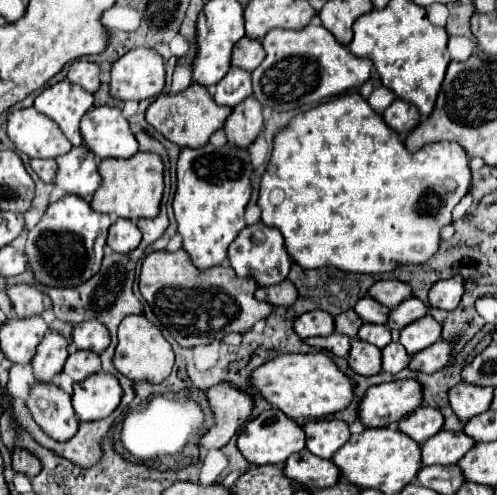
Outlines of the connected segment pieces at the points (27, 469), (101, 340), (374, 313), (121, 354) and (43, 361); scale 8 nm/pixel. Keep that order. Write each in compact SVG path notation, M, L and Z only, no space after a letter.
M14 450L12 466L14 466L14 472L26 474L28 478L34 478L40 472L40 462L26 450Z
M82 322L74 326L72 342L78 350L92 350L96 354L102 354L110 344L110 334L100 322Z
M364 296L356 302L354 306L354 312L364 320L364 322L378 322L378 324L386 324L388 320L388 314L390 314L390 308L380 304L378 300L370 298L370 296Z
M128 316L118 326L118 346L112 358L114 368L128 376L132 382L150 382L150 384L162 384L174 364L174 352L170 342L162 336L162 332L150 324L144 316Z
M50 330L44 336L44 342L40 342L38 352L30 362L36 380L42 384L50 384L54 376L62 372L66 358L68 358L68 342L60 332Z

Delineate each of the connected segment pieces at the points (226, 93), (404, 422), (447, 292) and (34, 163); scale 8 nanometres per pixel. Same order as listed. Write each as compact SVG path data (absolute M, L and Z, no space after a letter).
M230 68L230 72L216 84L214 102L220 104L220 106L234 108L236 104L240 104L250 94L252 94L250 72L238 70L238 68Z
M420 406L412 414L400 420L400 430L414 438L418 444L424 444L428 438L438 434L444 426L444 416L440 410L430 406Z
M460 274L446 280L438 280L430 290L430 306L454 310L462 294L464 294L464 278Z
M30 160L30 166L40 176L40 180L54 182L54 176L56 176L56 162L54 160Z

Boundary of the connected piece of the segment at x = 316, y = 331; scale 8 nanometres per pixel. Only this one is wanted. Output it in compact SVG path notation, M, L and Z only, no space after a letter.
M312 310L296 318L294 330L300 338L328 336L334 332L334 318L324 310Z

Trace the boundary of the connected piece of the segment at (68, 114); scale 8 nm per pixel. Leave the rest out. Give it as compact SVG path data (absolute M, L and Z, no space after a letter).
M68 80L44 88L34 100L34 108L40 114L52 118L74 146L82 144L78 124L80 118L92 108L92 104L94 96Z

